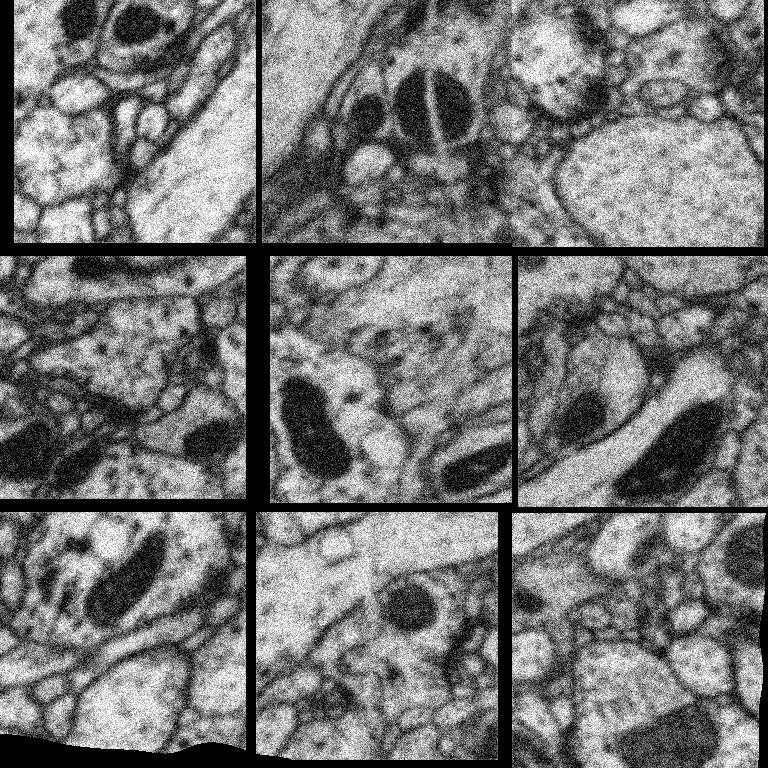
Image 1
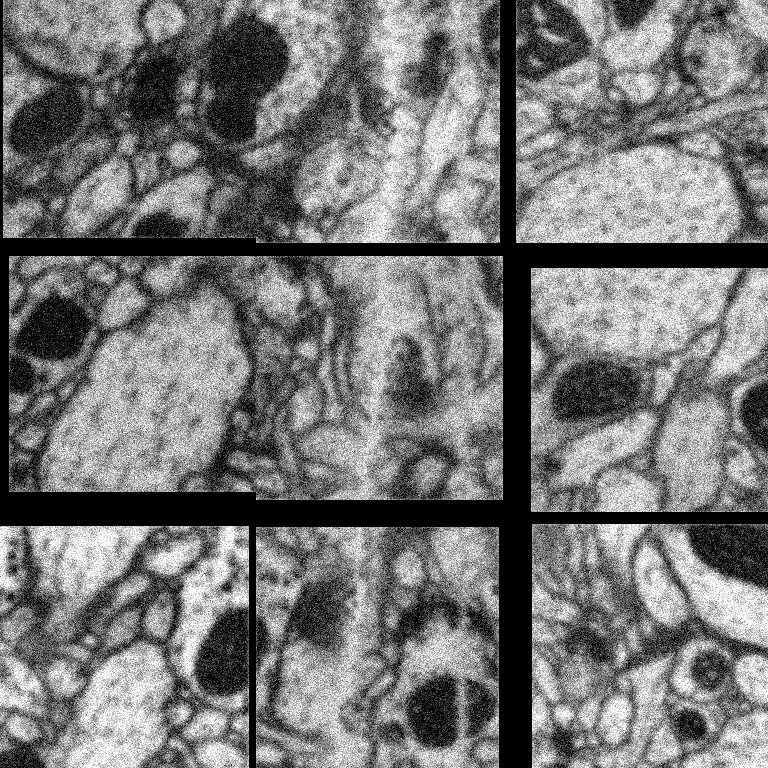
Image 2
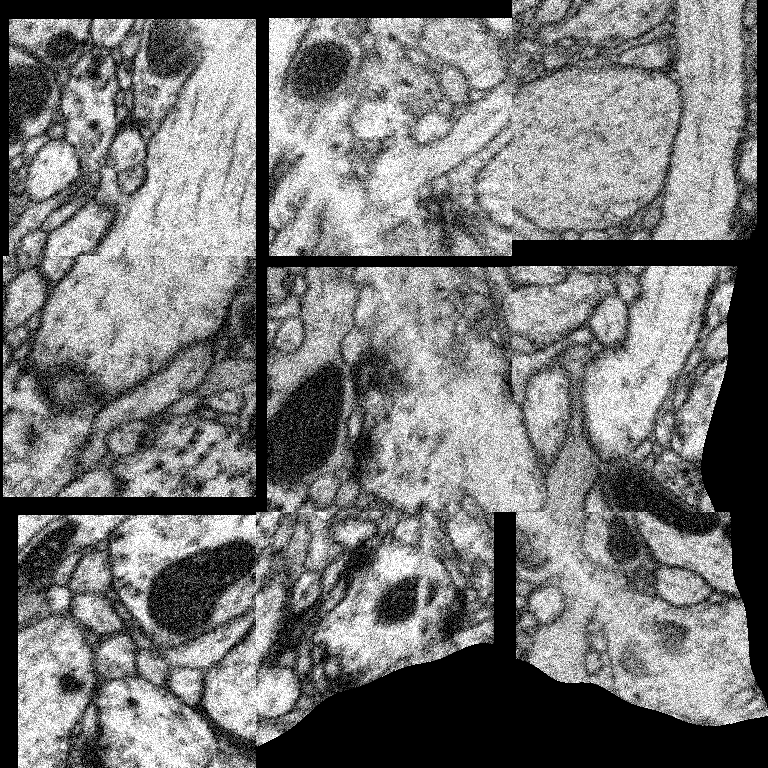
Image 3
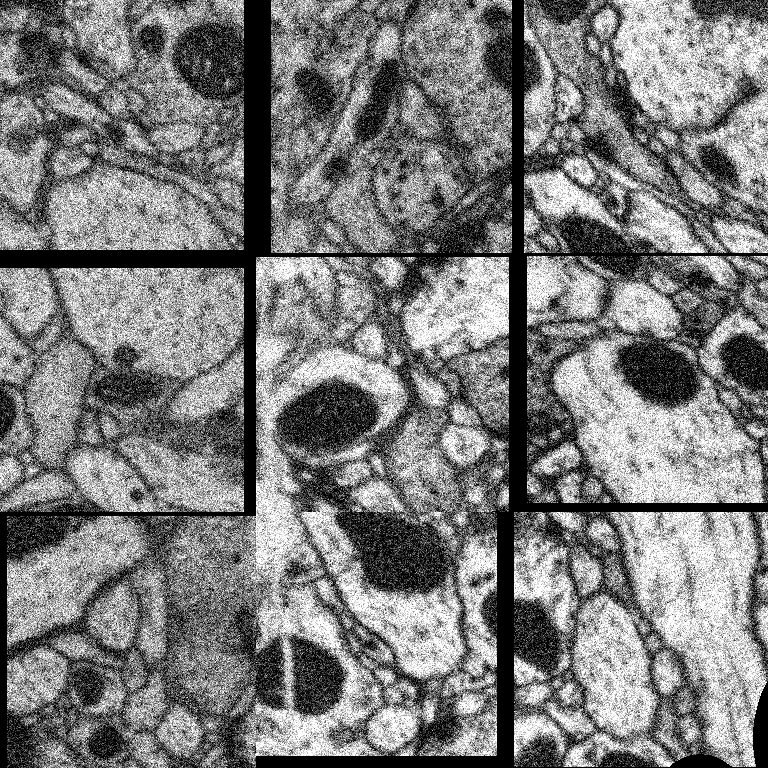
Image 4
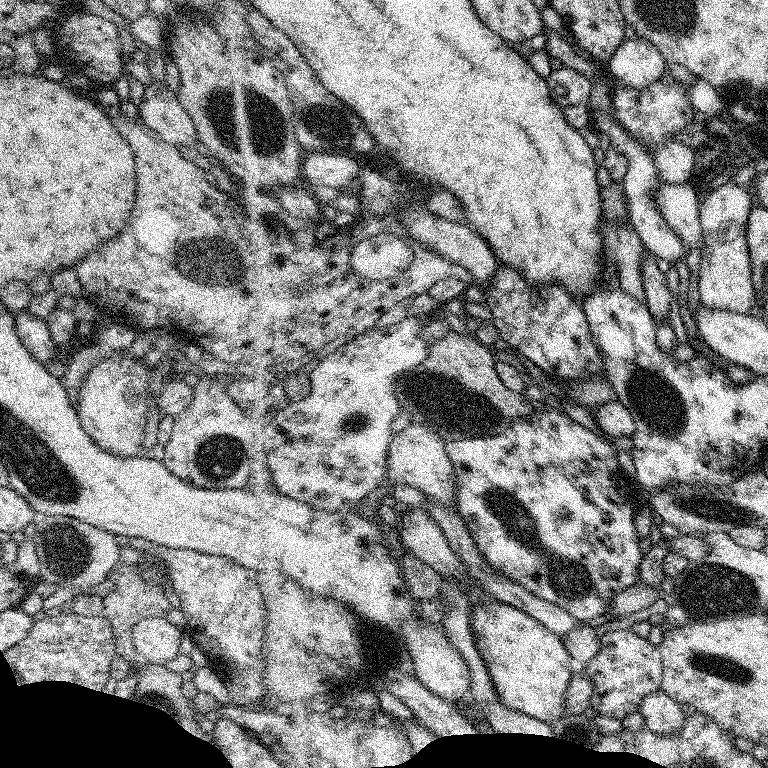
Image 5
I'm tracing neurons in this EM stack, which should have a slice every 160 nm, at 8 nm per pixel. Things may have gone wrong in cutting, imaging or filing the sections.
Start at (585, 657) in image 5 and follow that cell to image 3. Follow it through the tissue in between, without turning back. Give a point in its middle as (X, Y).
(186, 683)

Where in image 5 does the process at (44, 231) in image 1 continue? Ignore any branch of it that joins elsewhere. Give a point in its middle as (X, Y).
(640, 181)

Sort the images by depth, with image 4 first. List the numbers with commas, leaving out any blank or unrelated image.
4, 2, 3, 5, 1

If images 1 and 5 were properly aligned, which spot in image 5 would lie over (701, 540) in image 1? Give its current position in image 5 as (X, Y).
(11, 539)

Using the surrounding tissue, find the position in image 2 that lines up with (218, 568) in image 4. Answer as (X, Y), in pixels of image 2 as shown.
(567, 571)

